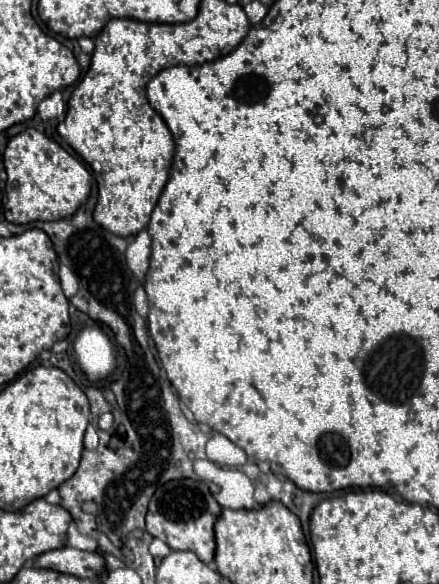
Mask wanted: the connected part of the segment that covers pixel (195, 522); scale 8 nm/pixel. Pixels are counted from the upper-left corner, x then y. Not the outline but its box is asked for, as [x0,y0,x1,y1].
[147,479,221,563]

